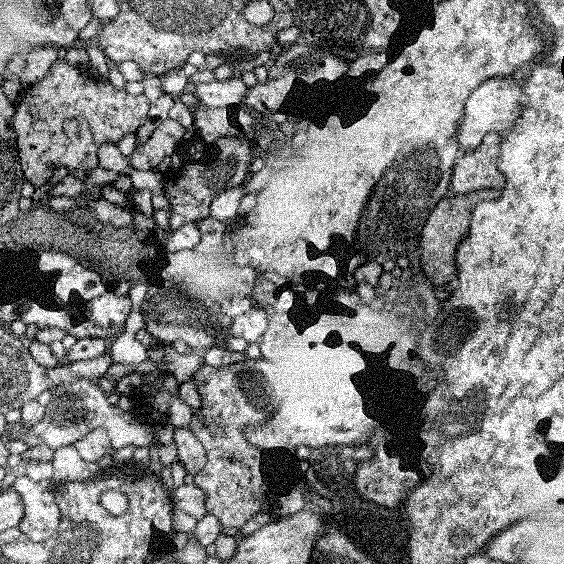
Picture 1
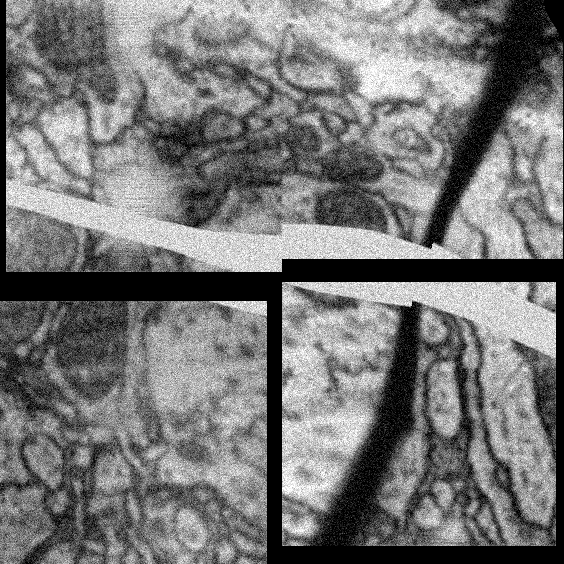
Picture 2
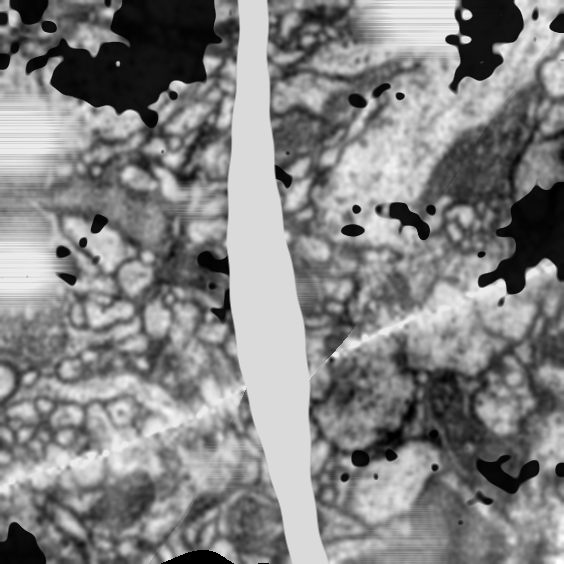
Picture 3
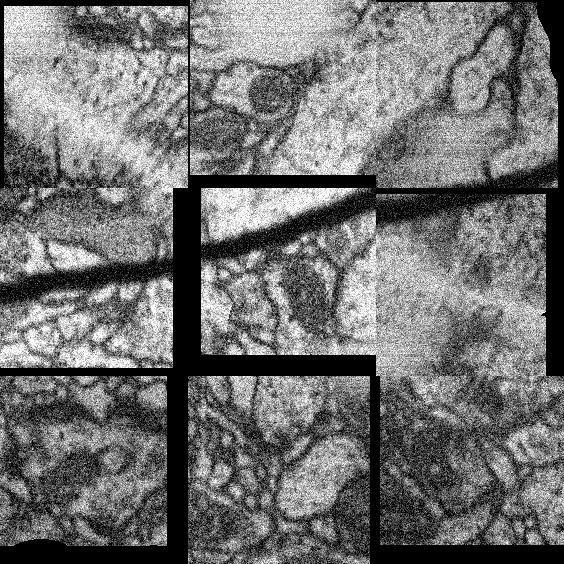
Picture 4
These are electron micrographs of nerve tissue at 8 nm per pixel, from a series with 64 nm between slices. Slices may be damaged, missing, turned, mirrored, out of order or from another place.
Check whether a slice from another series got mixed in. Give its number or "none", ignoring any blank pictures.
2

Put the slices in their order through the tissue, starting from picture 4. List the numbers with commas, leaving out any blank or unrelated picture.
4, 3, 1

